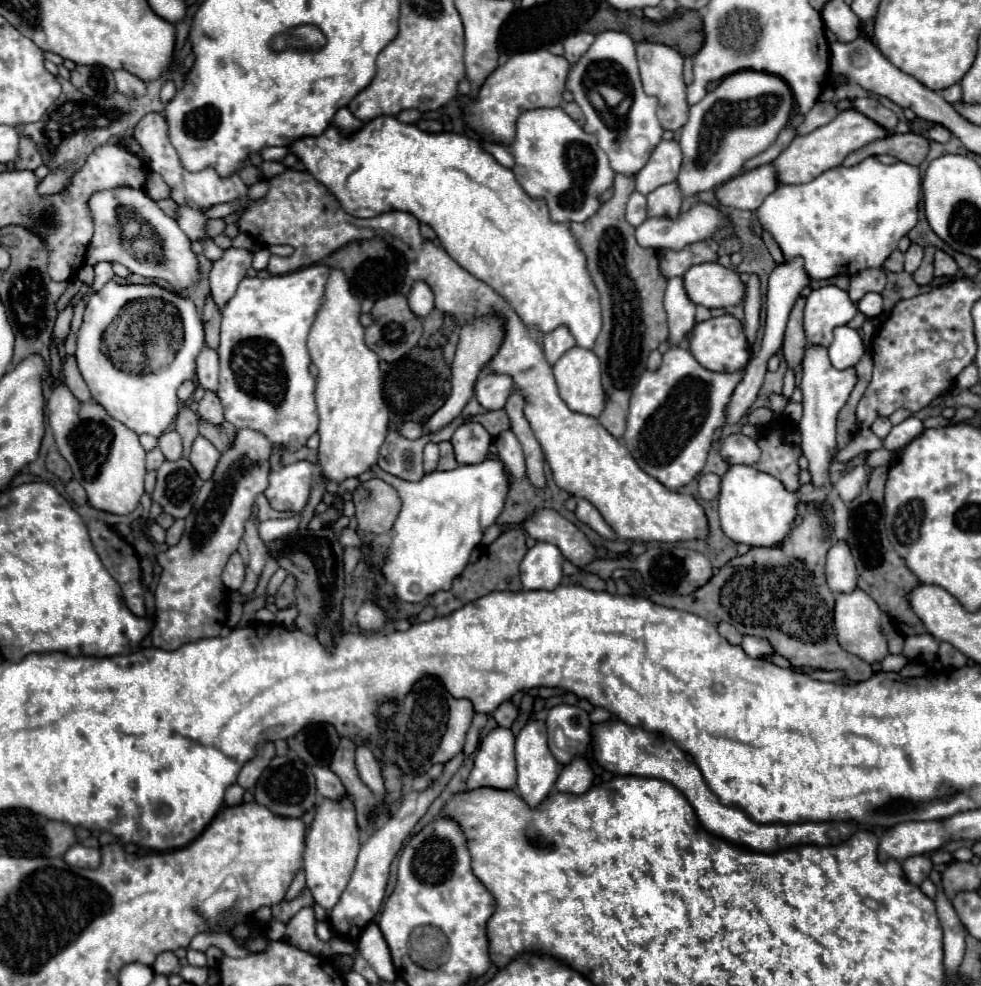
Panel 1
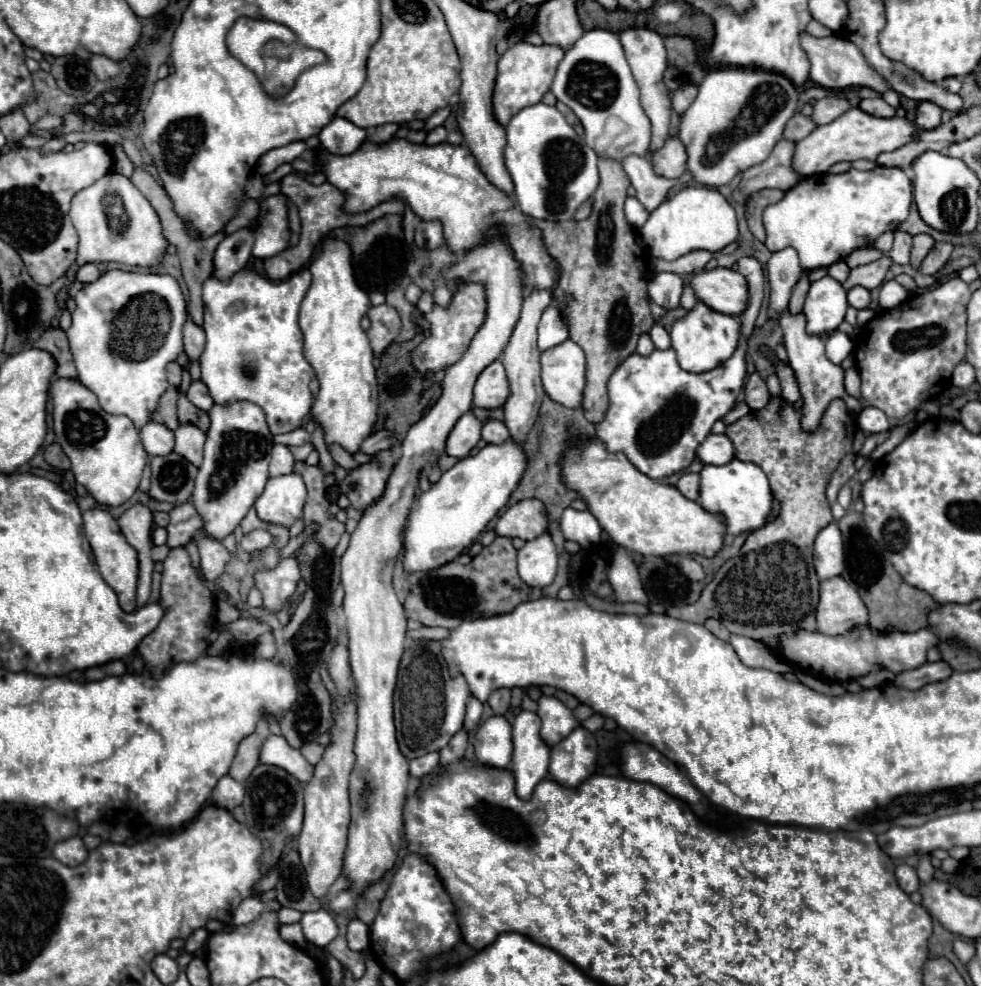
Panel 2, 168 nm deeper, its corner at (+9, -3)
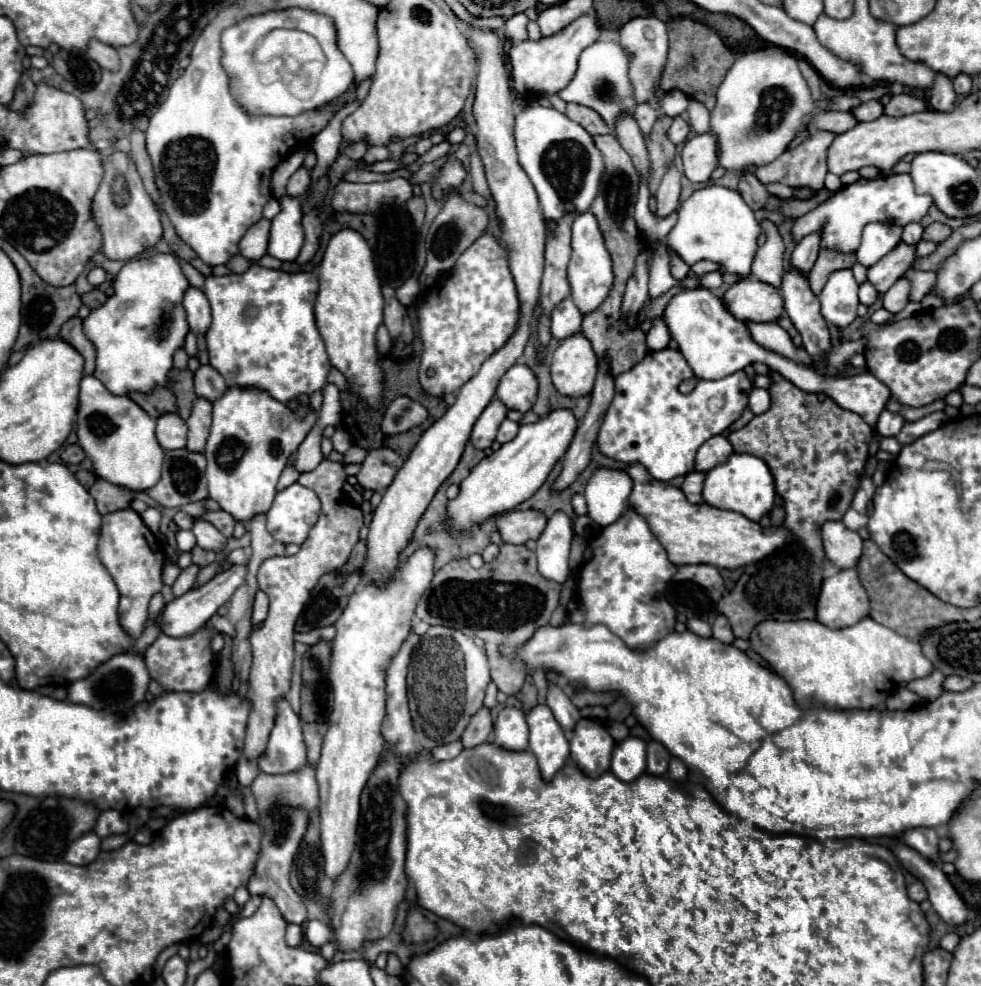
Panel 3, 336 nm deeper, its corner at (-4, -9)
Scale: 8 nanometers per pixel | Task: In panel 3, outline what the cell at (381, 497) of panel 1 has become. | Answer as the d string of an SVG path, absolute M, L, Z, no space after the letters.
M389 447L367 449L367 457L361 463L357 481L363 489L383 491L391 485L395 473L401 469L403 459Z

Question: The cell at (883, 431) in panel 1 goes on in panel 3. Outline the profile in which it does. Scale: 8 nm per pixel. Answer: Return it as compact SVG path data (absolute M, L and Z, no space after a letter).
M883 411L879 415L879 423L877 423L877 431L883 435L883 437L893 437L901 431L901 427L905 425L905 419L897 413L891 413L891 411Z

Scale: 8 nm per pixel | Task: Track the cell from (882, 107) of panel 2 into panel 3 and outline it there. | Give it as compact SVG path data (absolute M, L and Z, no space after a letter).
M901 93L901 95L893 95L891 101L885 105L885 113L891 117L901 117L901 115L909 115L909 113L917 113L927 109L927 103L919 97Z

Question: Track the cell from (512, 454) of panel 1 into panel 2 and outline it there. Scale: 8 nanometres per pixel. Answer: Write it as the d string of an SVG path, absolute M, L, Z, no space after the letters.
M490 419L482 427L482 439L486 443L492 443L492 445L502 445L502 443L506 443L510 439L510 433L508 433L508 429L506 429L506 425L502 421Z

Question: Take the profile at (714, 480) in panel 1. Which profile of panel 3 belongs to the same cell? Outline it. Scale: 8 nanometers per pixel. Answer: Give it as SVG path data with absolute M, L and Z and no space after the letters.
M691 471L685 475L685 481L681 485L681 491L685 493L689 503L703 503L701 491L703 491L703 481L705 481L705 473L699 471Z

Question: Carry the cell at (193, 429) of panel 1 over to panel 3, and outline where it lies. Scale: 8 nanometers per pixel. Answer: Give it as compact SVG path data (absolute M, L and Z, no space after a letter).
M155 387L151 393L135 393L131 391L131 399L141 405L149 415L159 417L161 413L175 413L175 397L171 395L171 391L167 387Z

